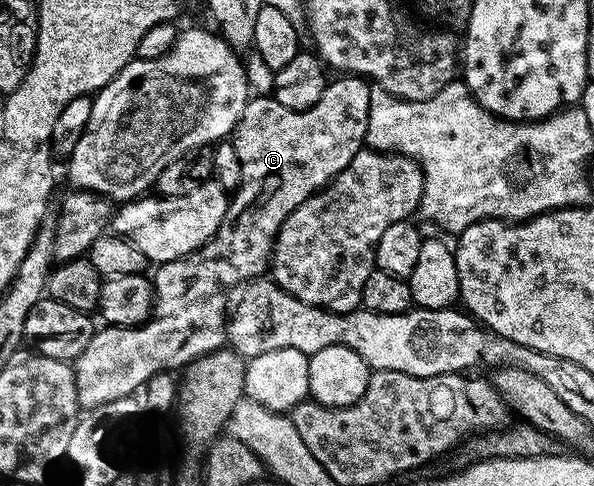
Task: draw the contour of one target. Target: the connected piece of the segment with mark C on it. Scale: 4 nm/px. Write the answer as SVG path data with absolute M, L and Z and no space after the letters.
M340 74L335 77L328 85L326 90L322 90L322 98L318 98L318 102L314 102L314 106L310 106L306 110L299 112L298 110L290 110L286 106L282 106L271 96L253 95L249 99L248 104L242 110L242 118L236 123L236 127L232 130L230 142L234 146L234 150L238 150L238 162L242 162L242 178L240 185L231 193L228 209L222 218L222 222L218 226L218 230L210 239L203 244L197 252L191 252L188 256L183 256L177 260L171 260L165 264L159 265L155 269L154 275L154 307L152 315L145 320L143 324L138 324L134 328L114 328L104 326L93 335L92 341L86 346L86 350L82 350L82 354L76 357L72 373L74 374L74 382L77 384L77 400L81 409L96 408L103 409L105 404L114 402L118 398L126 398L133 394L139 393L144 387L144 383L150 378L154 378L154 374L166 372L169 370L183 369L185 364L191 360L197 360L200 356L204 356L207 352L214 352L218 348L225 347L226 344L226 308L224 312L224 292L220 288L232 288L243 286L253 280L259 280L269 271L272 263L272 247L276 244L276 235L280 232L282 222L286 222L286 218L294 210L298 210L298 206L302 206L302 202L306 202L315 192L325 188L339 172L346 170L346 166L350 166L350 162L354 158L354 154L358 154L366 144L366 126L370 118L370 94L373 85L367 79L361 78L355 74Z

